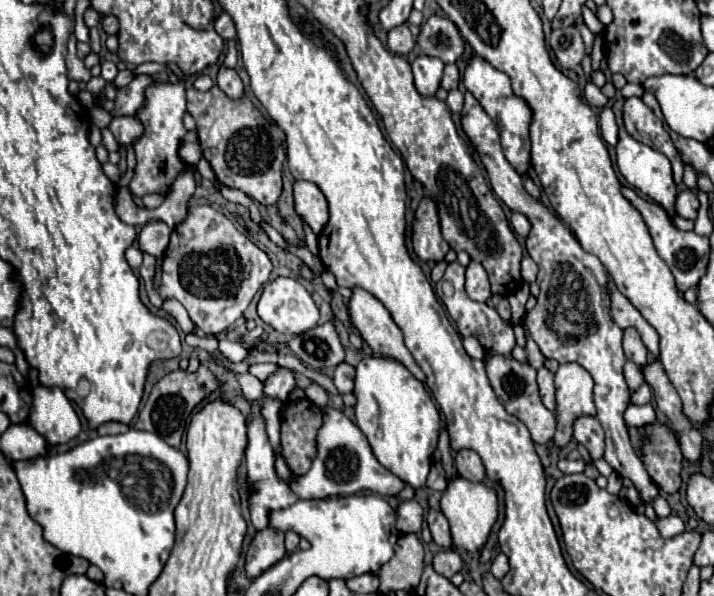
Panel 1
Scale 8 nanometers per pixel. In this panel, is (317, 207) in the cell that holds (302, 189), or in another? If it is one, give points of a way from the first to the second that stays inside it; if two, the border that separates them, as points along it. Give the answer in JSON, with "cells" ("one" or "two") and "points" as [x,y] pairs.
{"cells":"one","points":[[309,199]]}

